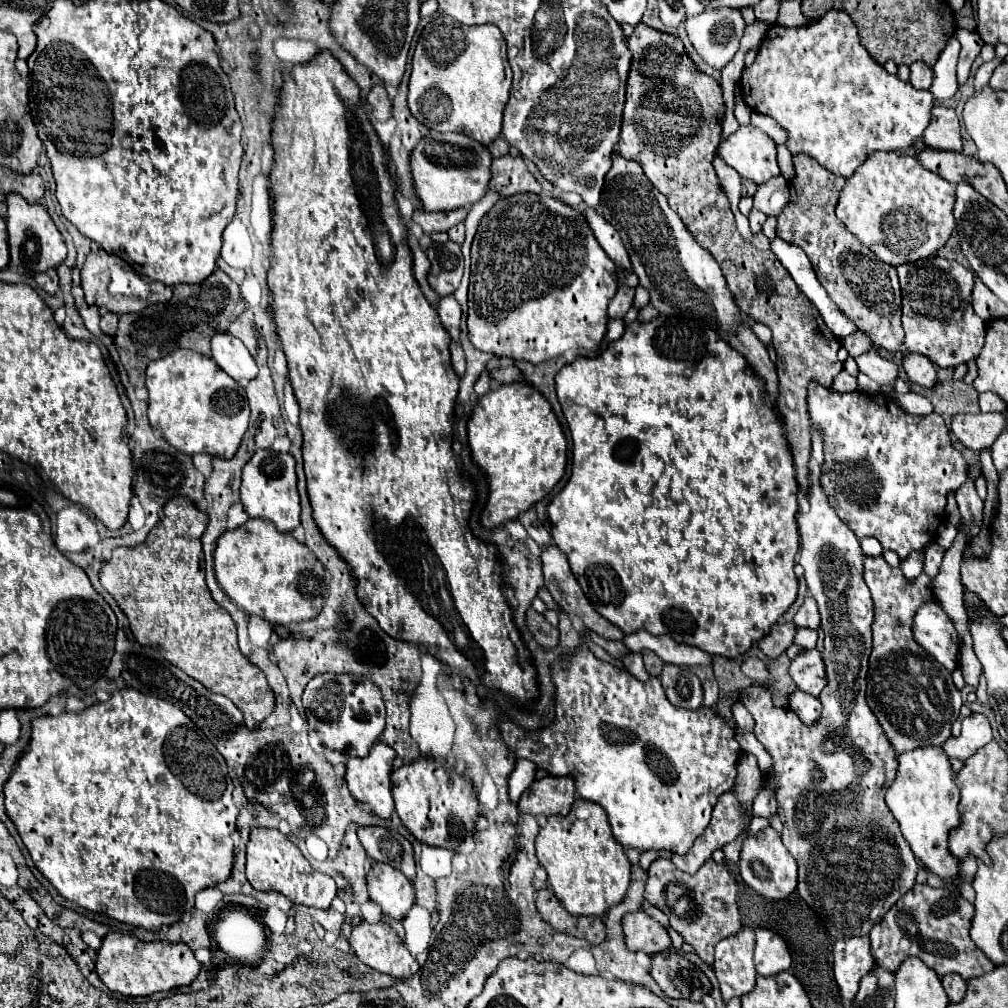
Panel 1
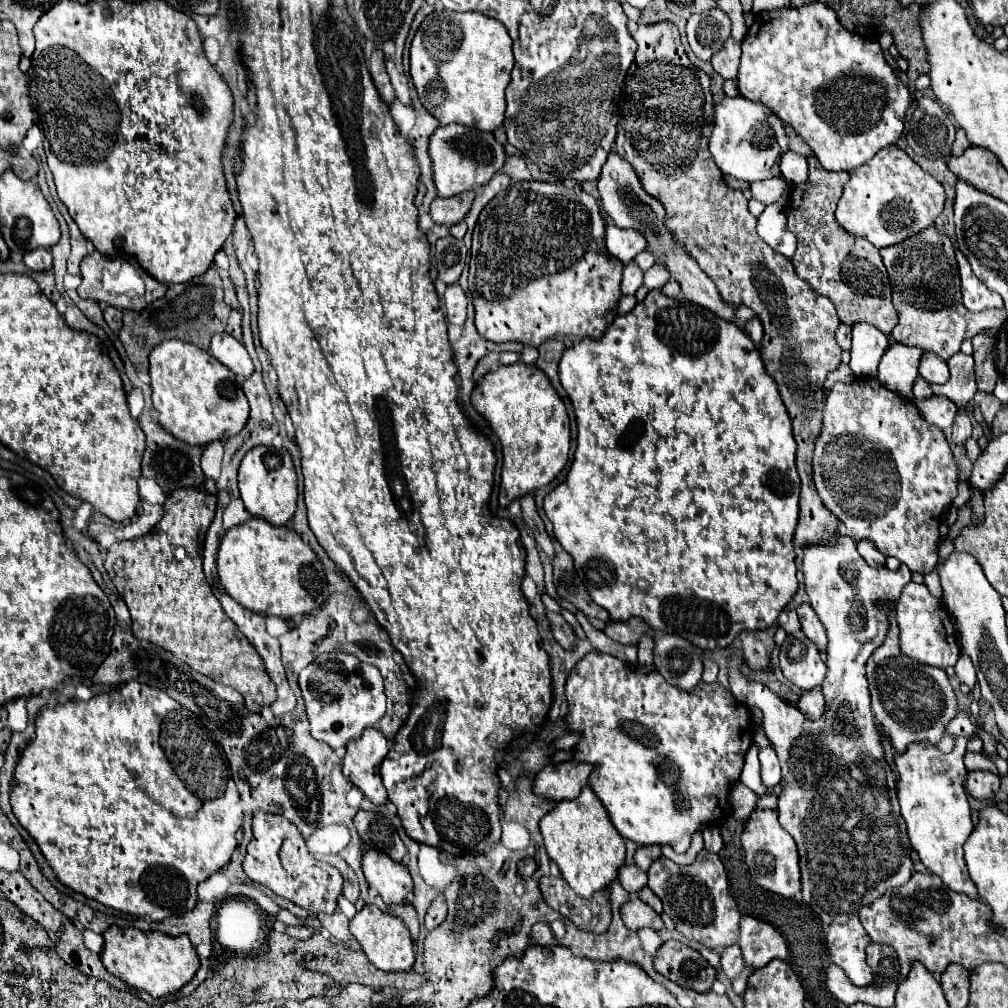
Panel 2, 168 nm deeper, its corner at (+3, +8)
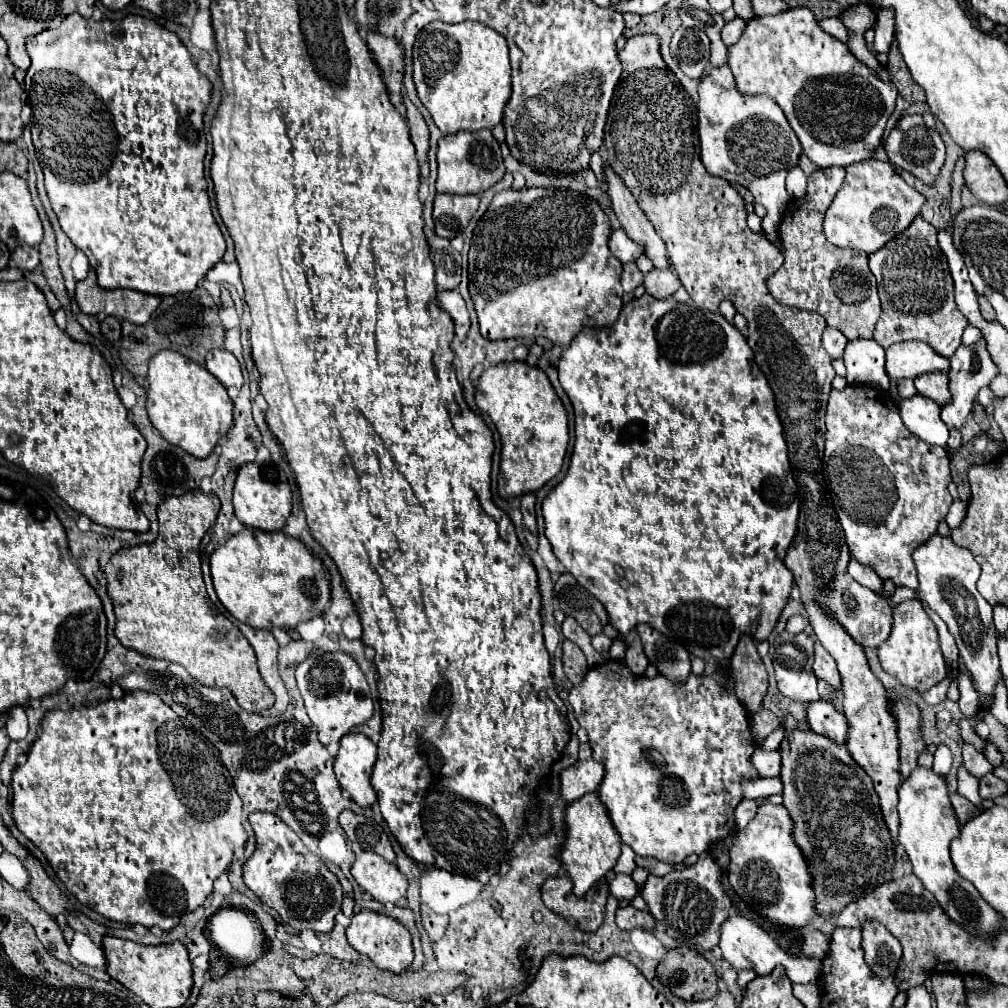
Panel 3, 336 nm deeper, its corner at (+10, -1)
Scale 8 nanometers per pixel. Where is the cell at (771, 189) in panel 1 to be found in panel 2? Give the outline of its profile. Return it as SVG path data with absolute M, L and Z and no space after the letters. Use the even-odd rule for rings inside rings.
M771 177L771 179L763 179L763 181L755 181L751 183L751 193L753 193L753 199L765 203L765 205L771 205L771 203L777 203L783 193L785 193L785 179L783 177Z

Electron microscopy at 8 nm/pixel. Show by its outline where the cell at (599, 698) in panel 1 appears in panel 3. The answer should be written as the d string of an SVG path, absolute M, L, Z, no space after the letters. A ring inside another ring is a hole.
M608 660L588 670L584 682L572 688L568 702L580 726L588 732L592 758L606 768L598 788L600 800L606 804L622 842L638 856L678 864L690 854L702 854L710 844L734 832L734 810L744 798L742 782L756 780L760 774L752 766L756 744L752 740L748 712L740 706L736 694L726 690L720 670L710 676L692 674L686 684L674 684L662 678L662 674L654 678L638 676L624 662Z

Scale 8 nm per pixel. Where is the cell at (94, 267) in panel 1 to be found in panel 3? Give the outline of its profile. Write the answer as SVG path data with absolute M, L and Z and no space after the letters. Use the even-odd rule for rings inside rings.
M94 270L88 272L88 278L76 284L76 302L80 304L80 310L84 314L108 314L108 316L116 316L120 320L128 320L134 324L146 324L152 316L152 312L158 308L160 304L160 296L154 294L142 294L136 290L104 290L98 286L96 282L96 274Z

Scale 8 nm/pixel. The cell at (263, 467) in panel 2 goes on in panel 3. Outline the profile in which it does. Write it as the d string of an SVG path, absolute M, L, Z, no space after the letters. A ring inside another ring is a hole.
M248 462L238 470L234 486L234 514L248 526L258 530L282 530L292 512L292 492L286 474L274 462Z

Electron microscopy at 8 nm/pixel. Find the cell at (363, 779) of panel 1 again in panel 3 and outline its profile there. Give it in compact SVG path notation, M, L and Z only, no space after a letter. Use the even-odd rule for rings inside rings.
M348 732L340 740L340 750L334 758L334 772L340 786L358 806L372 806L376 792L370 784L372 766L376 762L376 744L360 732Z

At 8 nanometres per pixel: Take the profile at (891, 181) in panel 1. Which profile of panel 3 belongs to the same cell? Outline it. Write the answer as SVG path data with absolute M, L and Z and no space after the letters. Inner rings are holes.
M858 162L846 168L846 178L824 216L824 236L838 248L856 248L866 254L880 250L890 238L912 224L924 206L924 196L908 186L890 162Z

